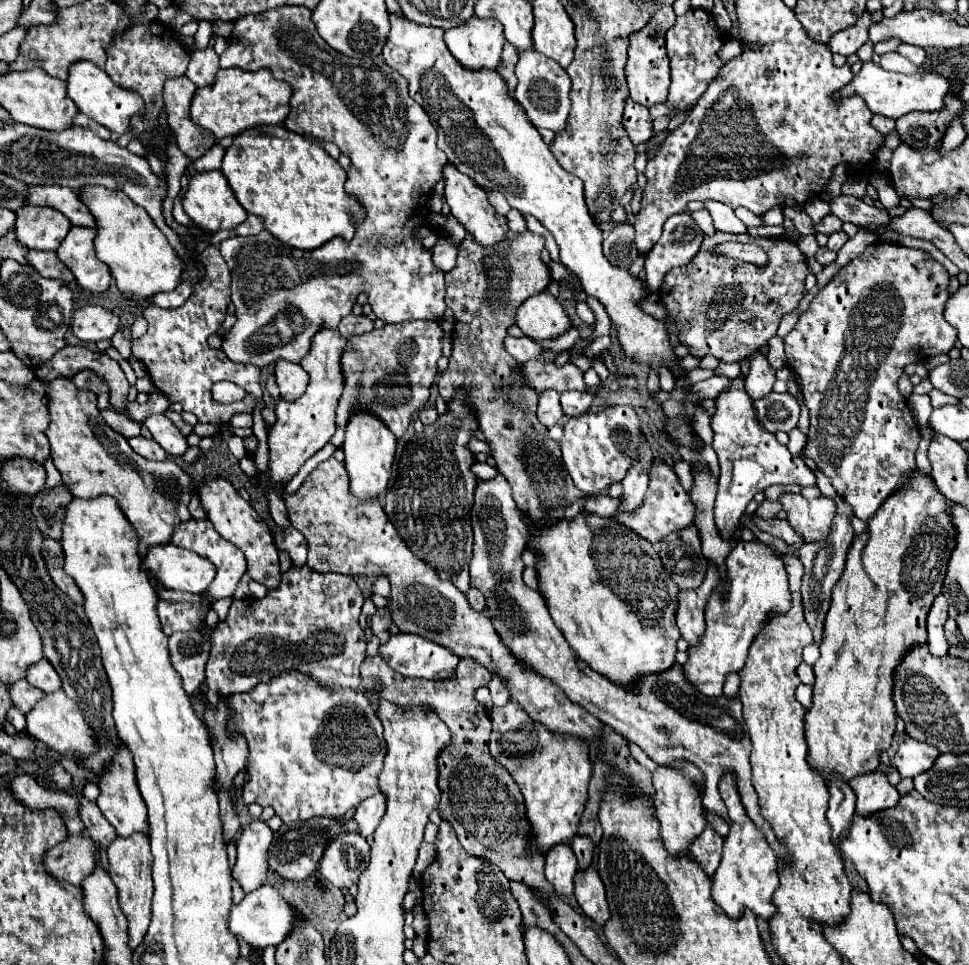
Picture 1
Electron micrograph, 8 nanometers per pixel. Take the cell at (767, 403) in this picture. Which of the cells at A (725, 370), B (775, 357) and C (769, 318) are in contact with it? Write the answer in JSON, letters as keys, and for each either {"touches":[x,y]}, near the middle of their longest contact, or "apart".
{"A":"apart","B":"apart","C":"apart"}

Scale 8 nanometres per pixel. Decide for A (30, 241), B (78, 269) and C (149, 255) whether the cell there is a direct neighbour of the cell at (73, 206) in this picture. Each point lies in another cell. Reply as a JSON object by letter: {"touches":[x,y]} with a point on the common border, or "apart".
{"A":{"touches":[53,208]},"B":{"touches":[84,226]},"C":{"touches":[88,209]}}

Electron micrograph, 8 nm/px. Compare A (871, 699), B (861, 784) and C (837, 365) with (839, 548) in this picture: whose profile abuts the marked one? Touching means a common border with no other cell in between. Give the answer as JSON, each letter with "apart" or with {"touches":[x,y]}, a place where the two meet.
{"A":{"touches":[833,588]},"B":"apart","C":{"touches":[831,484]}}

